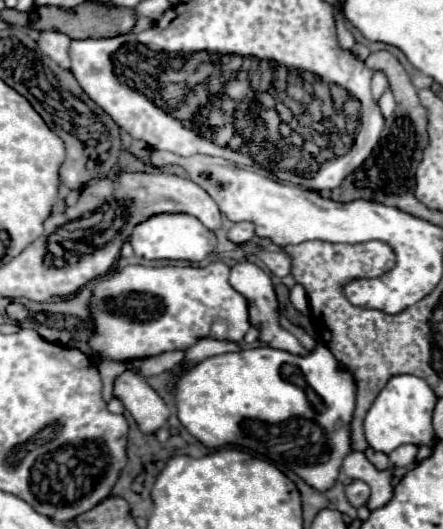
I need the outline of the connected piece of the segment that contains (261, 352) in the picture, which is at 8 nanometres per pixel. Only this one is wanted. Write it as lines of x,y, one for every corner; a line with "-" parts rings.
322,343
306,357
272,347
214,355
182,371
174,389
176,415
202,445
236,443
252,449
272,463
292,469
318,491
334,485
342,459
352,451
348,425
356,385

